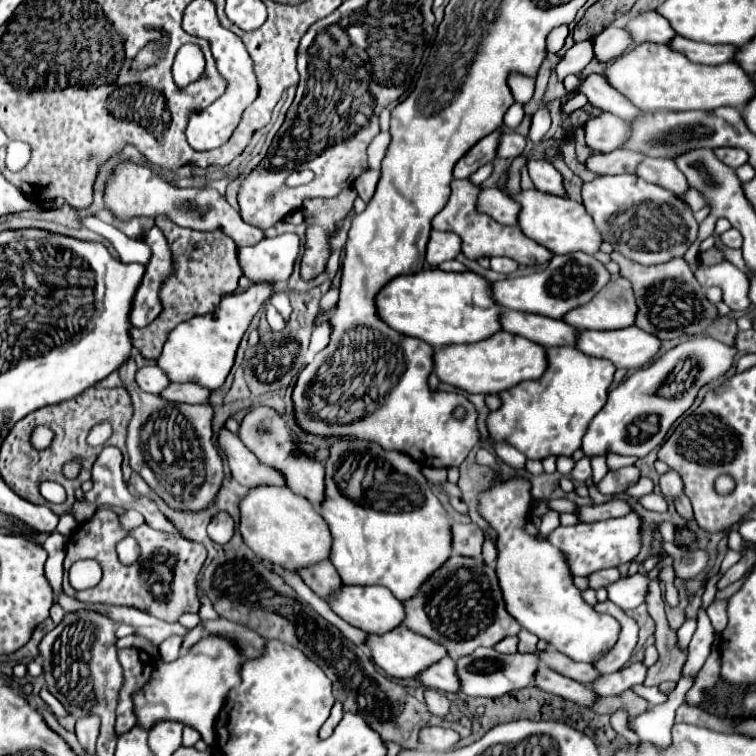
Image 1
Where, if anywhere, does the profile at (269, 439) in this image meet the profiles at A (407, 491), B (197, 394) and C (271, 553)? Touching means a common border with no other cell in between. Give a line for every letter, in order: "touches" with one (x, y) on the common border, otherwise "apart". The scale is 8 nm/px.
A: touches (323, 485)
B: apart
C: touches (301, 495)

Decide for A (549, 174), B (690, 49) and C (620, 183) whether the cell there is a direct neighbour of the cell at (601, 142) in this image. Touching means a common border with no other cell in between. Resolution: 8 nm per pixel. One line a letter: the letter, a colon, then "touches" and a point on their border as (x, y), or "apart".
A: apart
B: apart
C: apart

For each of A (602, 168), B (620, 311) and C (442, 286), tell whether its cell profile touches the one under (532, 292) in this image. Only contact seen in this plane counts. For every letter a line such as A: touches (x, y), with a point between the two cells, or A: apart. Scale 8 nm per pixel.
A: apart
B: touches (587, 301)
C: touches (493, 297)

